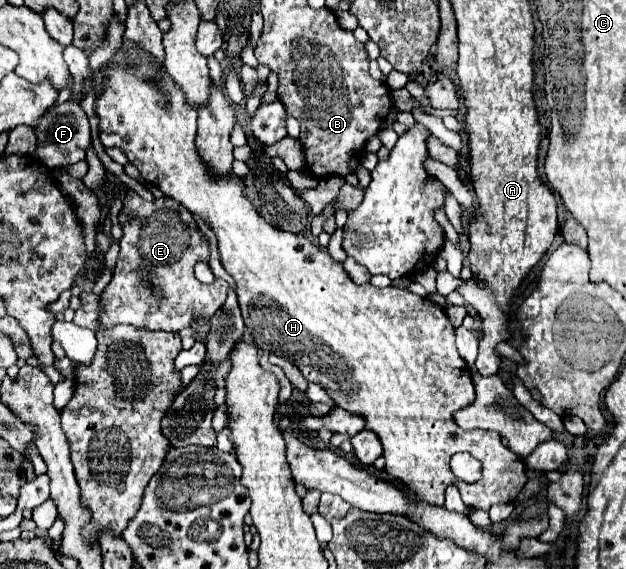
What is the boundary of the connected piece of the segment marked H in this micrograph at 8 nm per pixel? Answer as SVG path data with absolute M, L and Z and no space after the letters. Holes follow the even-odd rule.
M139 44L127 50L121 46L111 58L95 112L99 116L103 146L119 148L139 170L141 178L187 206L189 212L217 236L221 264L235 278L235 292L245 328L253 342L259 348L297 364L301 374L309 382L319 384L339 408L365 416L365 428L373 430L383 444L389 480L401 480L411 492L435 506L443 504L445 488L449 484L455 484L463 502L477 510L489 510L493 504L505 504L517 498L527 482L523 458L503 446L497 432L483 432L481 428L463 430L453 420L457 410L467 408L475 400L475 388L471 370L455 348L453 324L441 306L407 288L375 288L369 282L355 284L343 264L337 264L327 250L317 248L307 236L281 232L267 224L245 196L245 182L241 176L231 172L227 176L215 176L205 160L201 160L195 148L197 110L189 108L185 92L171 82L165 68L155 62L153 56L147 56ZM463 450L483 464L483 476L475 484L457 480L449 468L451 456Z

